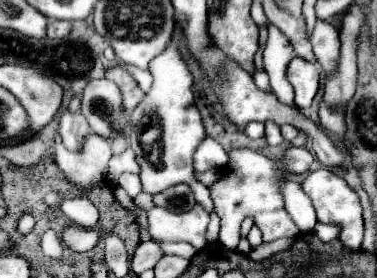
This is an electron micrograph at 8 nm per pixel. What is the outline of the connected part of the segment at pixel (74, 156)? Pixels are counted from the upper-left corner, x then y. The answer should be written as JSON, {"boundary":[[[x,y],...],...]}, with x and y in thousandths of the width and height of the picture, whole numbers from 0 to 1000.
{"boundary":[[[239,478],[223,507],[223,529],[207,543],[180,543],[164,514],[164,493],[149,486],[143,507],[143,572],[170,629],[207,673],[244,673],[255,651],[271,651],[286,629],[286,572],[292,572],[292,514]]]}

